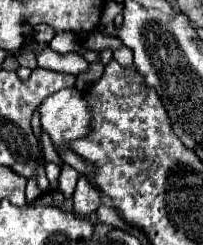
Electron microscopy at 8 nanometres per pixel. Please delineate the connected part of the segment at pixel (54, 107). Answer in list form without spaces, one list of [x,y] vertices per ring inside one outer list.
[[[67,88],[51,94],[43,100],[39,106],[39,120],[43,132],[49,134],[55,152],[59,154],[63,148],[69,148],[69,144],[77,138],[85,138],[91,132],[91,110],[83,98],[83,94],[77,88]]]

